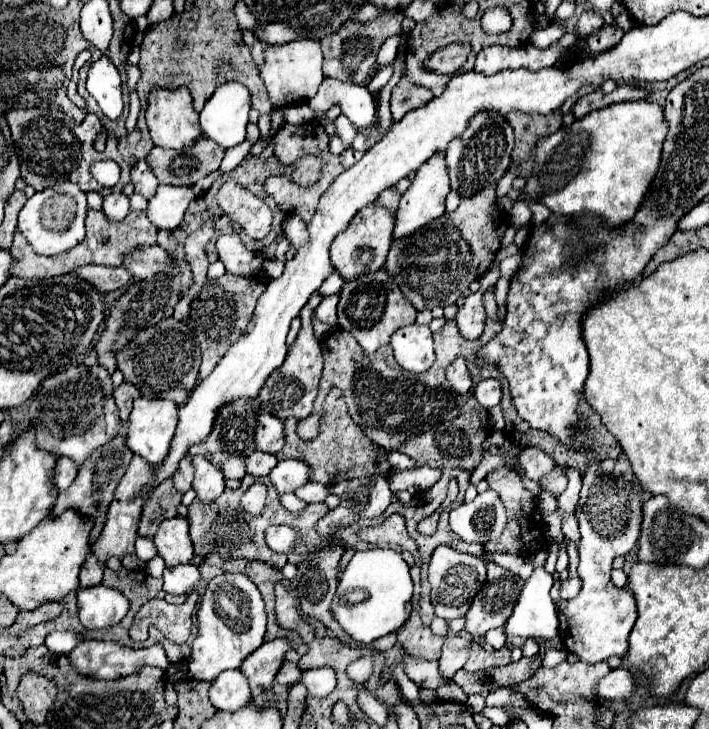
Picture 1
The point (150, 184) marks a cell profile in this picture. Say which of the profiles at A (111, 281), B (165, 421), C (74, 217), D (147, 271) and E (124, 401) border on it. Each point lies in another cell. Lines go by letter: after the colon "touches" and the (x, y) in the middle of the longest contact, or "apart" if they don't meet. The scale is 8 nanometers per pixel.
A: apart
B: apart
C: apart
D: apart
E: apart

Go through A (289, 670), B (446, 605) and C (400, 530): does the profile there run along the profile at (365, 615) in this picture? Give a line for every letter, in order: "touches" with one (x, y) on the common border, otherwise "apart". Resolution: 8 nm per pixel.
A: apart
B: apart
C: touches (412, 584)

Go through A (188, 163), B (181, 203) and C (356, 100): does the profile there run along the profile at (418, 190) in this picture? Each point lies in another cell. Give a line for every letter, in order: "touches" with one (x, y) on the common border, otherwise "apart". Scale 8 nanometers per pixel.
A: apart
B: apart
C: apart

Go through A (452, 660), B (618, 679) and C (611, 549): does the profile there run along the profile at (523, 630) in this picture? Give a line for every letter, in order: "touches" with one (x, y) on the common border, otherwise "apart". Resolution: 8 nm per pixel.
A: apart
B: apart
C: touches (558, 618)

